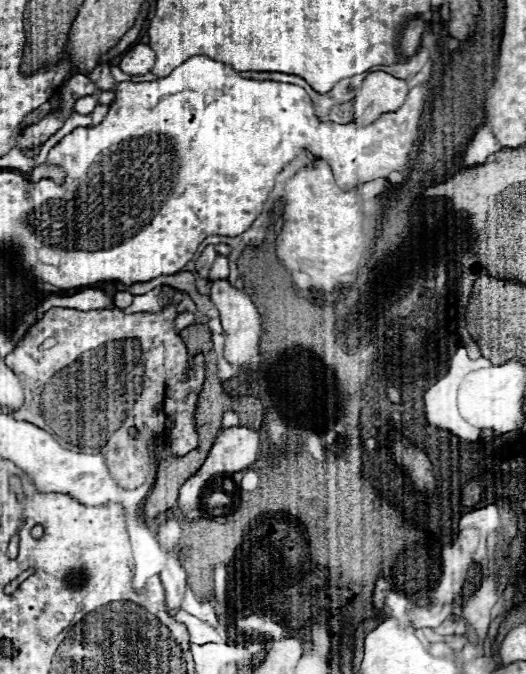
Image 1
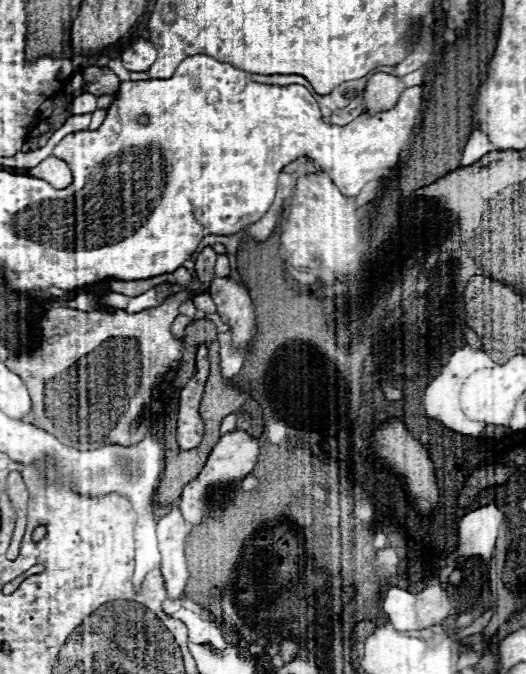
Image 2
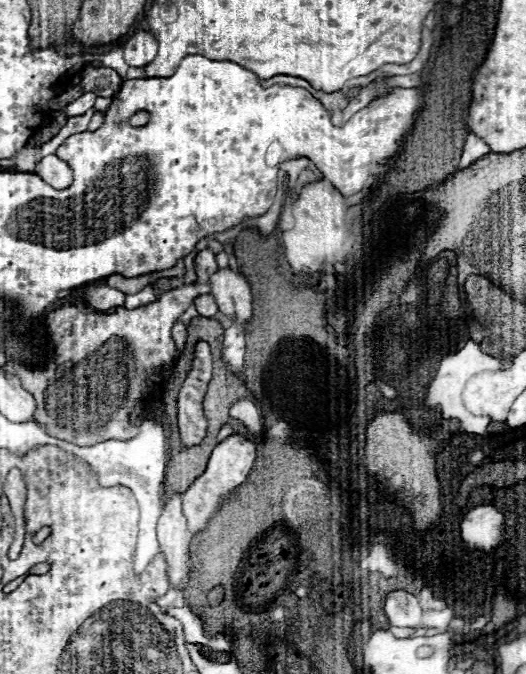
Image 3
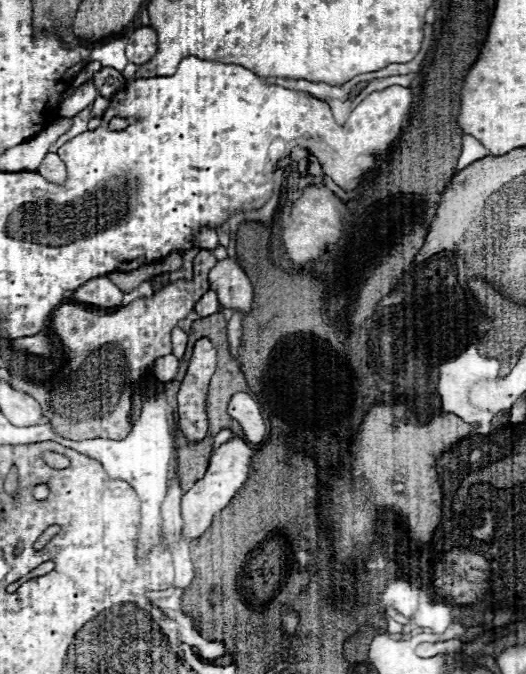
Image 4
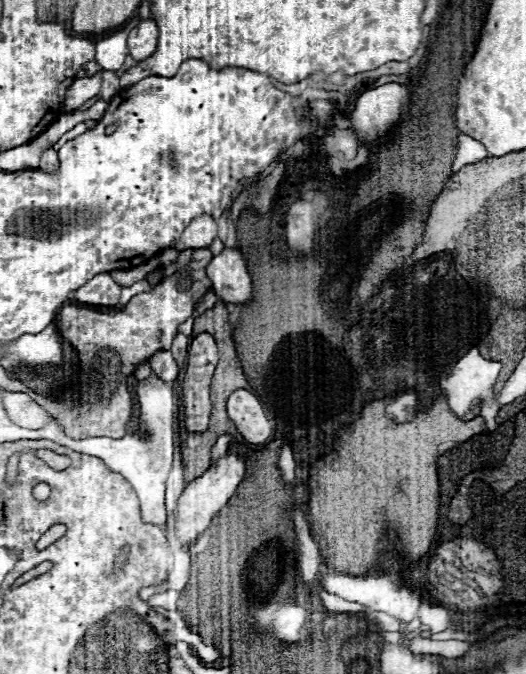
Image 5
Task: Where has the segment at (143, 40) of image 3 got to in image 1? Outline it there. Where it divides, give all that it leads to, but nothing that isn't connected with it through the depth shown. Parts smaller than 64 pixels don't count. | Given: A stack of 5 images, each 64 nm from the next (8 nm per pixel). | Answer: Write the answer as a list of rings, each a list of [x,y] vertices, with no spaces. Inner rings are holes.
[[[136,44],[124,54],[124,58],[120,60],[120,68],[130,76],[140,76],[152,70],[154,60],[156,60],[156,52],[148,44]]]

